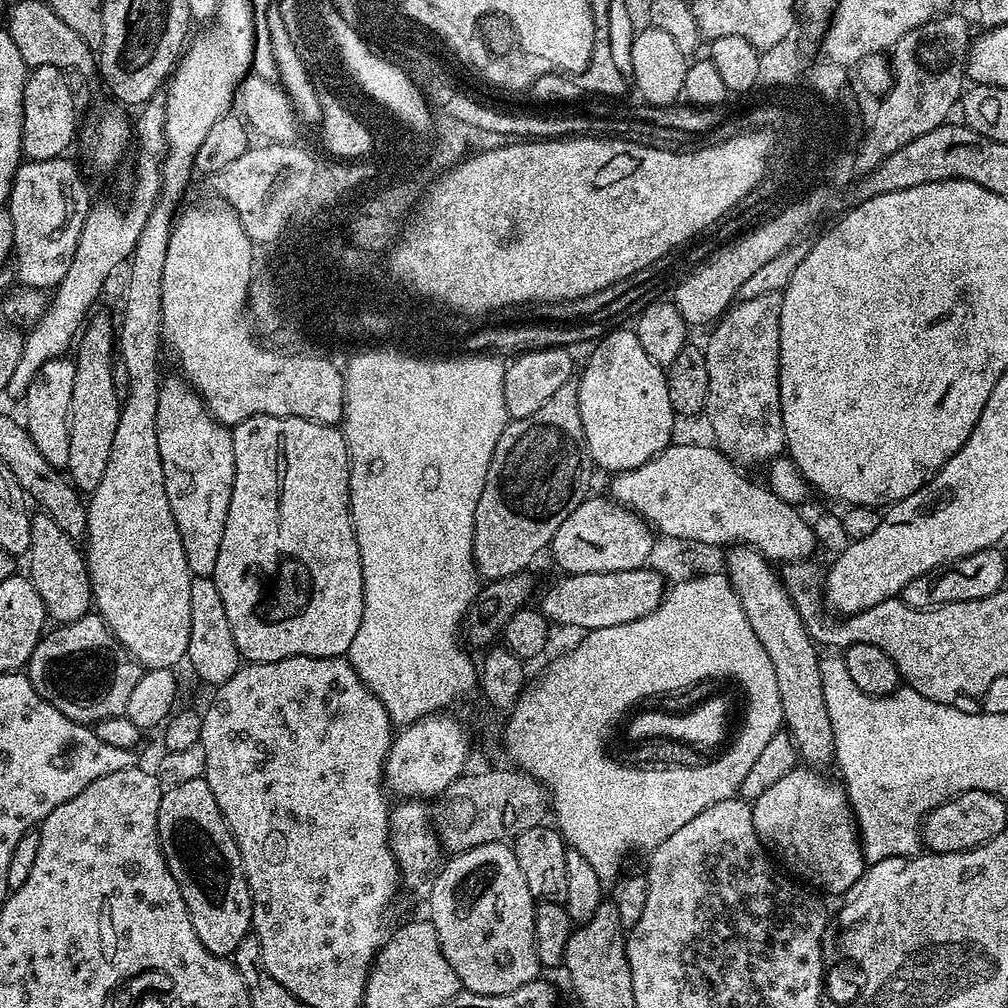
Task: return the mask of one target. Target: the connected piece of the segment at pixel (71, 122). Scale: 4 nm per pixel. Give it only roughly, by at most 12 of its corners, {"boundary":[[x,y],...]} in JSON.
{"boundary":[[64,69],[28,73],[23,155],[59,160],[76,136]]}

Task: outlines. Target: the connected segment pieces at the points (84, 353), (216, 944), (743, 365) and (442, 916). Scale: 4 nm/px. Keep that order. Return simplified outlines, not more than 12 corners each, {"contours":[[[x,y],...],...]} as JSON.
{"contours":[[[87,321],[74,352],[67,475],[91,494],[121,402],[114,324]],[[203,778],[161,795],[158,834],[202,946],[252,932],[232,831]],[[780,297],[733,303],[704,348],[715,447],[786,448]],[[511,847],[453,855],[430,923],[461,989],[537,979],[536,904]]]}

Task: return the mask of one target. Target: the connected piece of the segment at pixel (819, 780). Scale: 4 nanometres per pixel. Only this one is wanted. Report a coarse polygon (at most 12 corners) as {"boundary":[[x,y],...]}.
{"boundary":[[797,766],[753,801],[760,843],[813,889],[864,873],[847,793]]}

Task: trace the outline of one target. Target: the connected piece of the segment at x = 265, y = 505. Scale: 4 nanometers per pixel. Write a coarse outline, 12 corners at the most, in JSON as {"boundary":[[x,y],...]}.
{"boundary":[[235,425],[211,580],[241,657],[343,657],[343,431]]}

